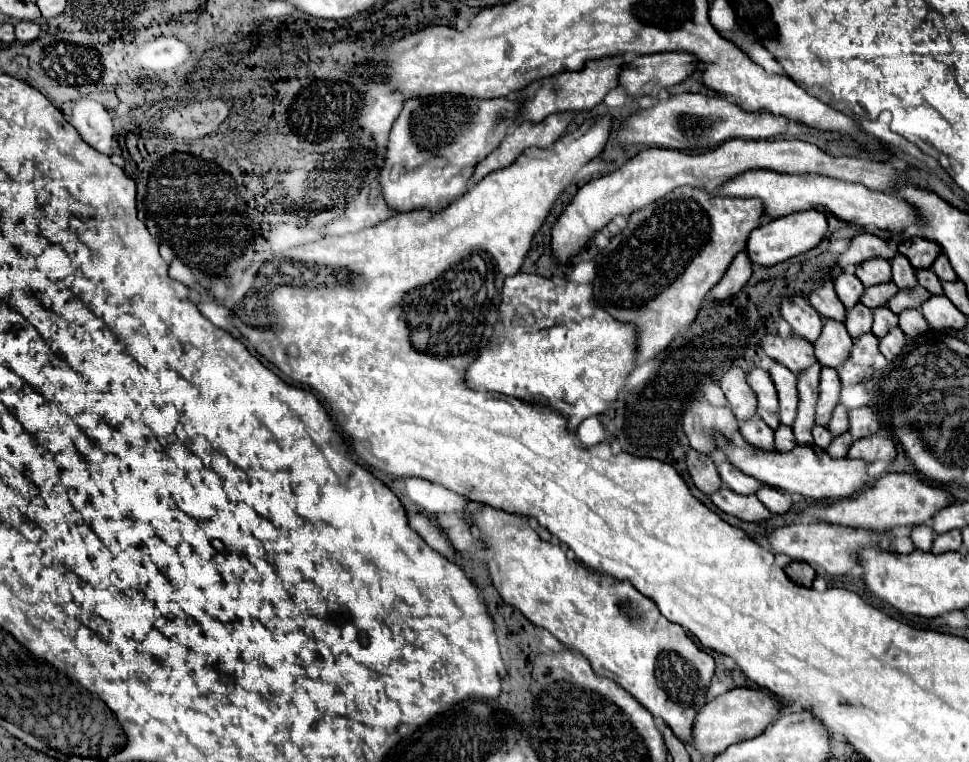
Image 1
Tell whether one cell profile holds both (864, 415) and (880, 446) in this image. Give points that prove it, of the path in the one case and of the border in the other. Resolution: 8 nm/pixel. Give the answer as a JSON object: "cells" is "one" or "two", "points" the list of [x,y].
{"cells":"two","points":[[854,440],[863,439],[863,437],[870,437],[871,435],[874,435],[876,433],[881,433]]}

